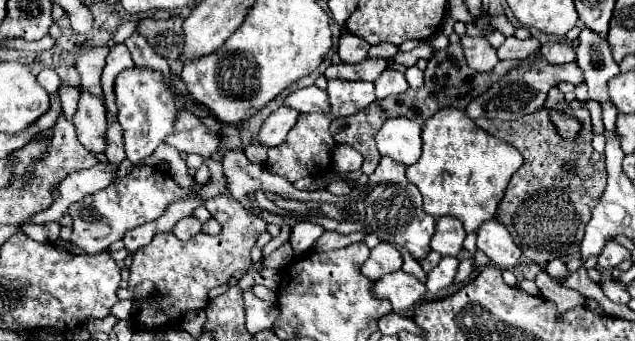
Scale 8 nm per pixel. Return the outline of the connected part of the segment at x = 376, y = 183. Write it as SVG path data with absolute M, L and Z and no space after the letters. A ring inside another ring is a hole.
M223 150L221 166L231 198L243 204L243 208L249 212L255 212L255 216L267 224L293 228L295 224L309 220L321 224L325 230L337 230L343 234L375 234L379 240L399 244L415 260L425 258L431 250L429 240L433 236L435 218L423 212L421 194L405 178L405 166L387 156L381 158L377 170L369 176L369 182L357 186L347 196L331 196L325 188L319 188L315 192L301 192L289 180L267 172L265 166L253 164L243 150Z

